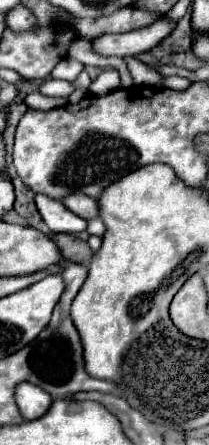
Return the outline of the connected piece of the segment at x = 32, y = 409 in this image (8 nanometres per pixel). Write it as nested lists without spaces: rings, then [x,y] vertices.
[[[20,383],[16,387],[16,405],[24,419],[38,419],[42,417],[52,403],[52,397],[32,383]]]

